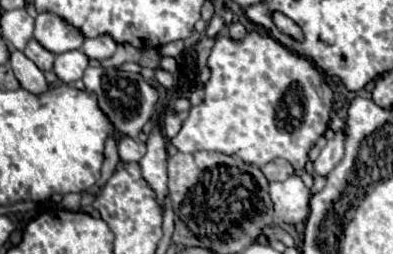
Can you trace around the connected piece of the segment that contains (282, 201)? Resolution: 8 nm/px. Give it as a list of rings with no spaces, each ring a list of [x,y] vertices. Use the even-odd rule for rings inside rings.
[[[293,175],[283,183],[269,183],[269,195],[273,201],[275,223],[303,223],[309,215],[309,189],[303,185],[301,177]]]

